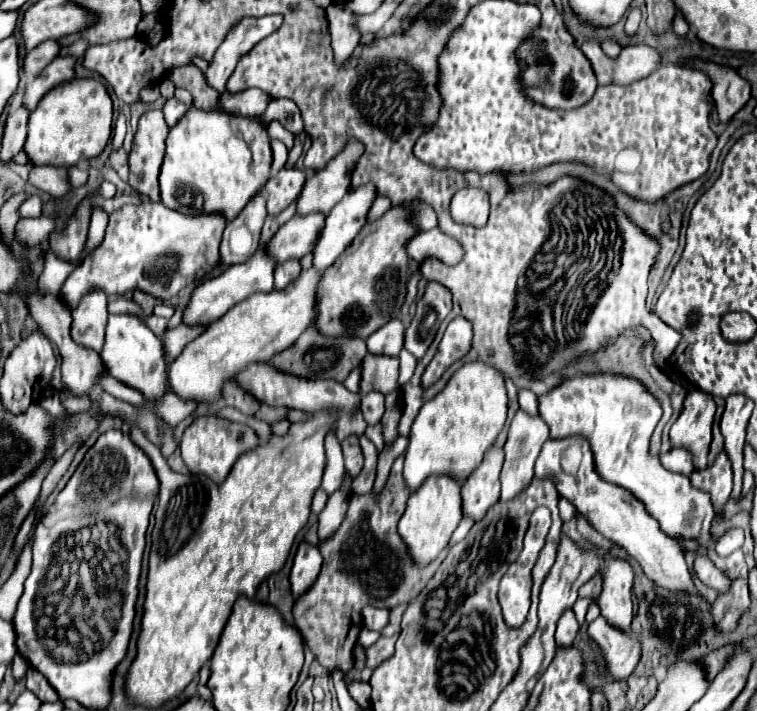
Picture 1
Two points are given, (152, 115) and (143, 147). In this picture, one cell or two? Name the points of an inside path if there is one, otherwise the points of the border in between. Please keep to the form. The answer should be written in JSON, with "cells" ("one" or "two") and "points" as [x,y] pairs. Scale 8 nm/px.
{"cells":"one","points":[[144,138]]}

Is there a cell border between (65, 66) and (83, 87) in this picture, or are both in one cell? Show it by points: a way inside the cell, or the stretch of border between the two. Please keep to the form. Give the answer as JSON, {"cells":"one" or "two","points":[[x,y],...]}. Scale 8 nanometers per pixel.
{"cells":"two","points":[[29,113],[36,109],[38,102],[52,88],[75,79]]}

